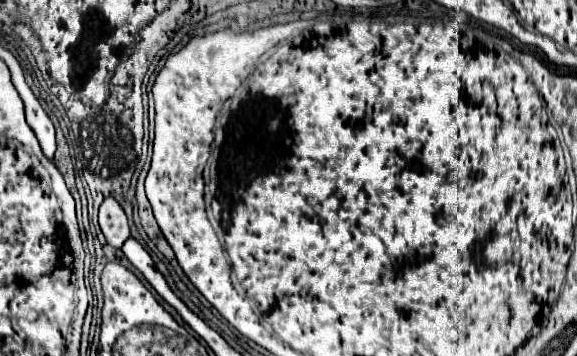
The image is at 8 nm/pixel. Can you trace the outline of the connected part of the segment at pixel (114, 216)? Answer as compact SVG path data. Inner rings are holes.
M107 197L98 211L98 222L101 231L111 247L121 247L129 239L129 225L127 225L127 215L121 209L121 205L113 199Z

